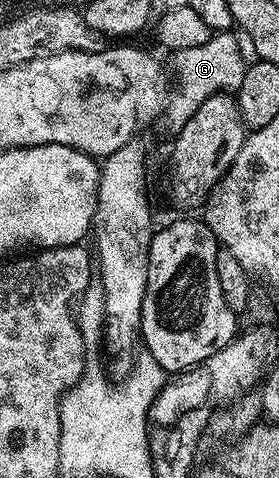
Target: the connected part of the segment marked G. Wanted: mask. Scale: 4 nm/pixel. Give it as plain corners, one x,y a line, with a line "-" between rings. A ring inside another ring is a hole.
231,31
213,34
202,46
190,46
190,50
175,53
176,93
167,97
162,108
162,121
172,134
179,132
189,118
206,102
206,98
231,93
239,89
246,61
239,52
239,42

